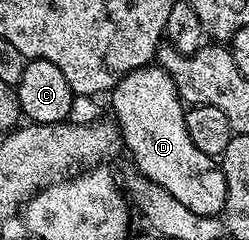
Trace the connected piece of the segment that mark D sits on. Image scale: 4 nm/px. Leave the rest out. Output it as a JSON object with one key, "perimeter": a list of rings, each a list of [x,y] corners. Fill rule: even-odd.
{"perimeter":[[[154,63],[139,67],[120,78],[108,98],[121,142],[128,149],[137,172],[162,186],[193,213],[219,216],[226,199],[225,173],[213,156],[203,153],[190,139],[186,130],[186,107],[172,75]]]}

